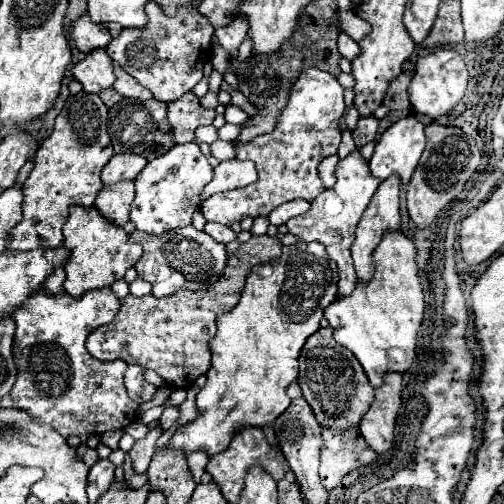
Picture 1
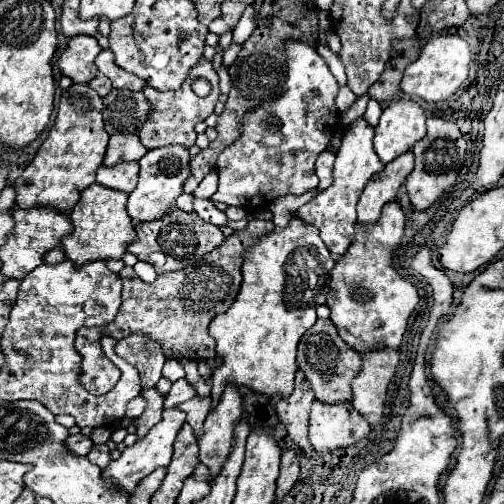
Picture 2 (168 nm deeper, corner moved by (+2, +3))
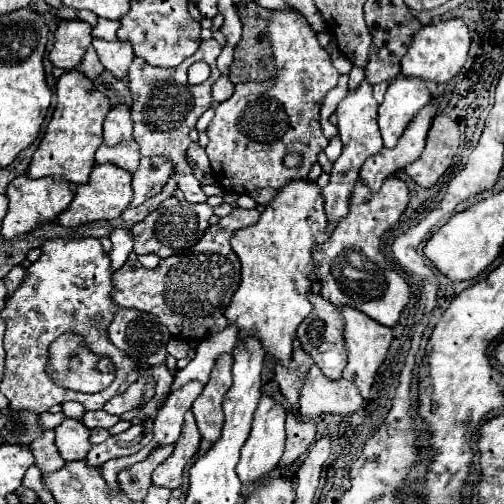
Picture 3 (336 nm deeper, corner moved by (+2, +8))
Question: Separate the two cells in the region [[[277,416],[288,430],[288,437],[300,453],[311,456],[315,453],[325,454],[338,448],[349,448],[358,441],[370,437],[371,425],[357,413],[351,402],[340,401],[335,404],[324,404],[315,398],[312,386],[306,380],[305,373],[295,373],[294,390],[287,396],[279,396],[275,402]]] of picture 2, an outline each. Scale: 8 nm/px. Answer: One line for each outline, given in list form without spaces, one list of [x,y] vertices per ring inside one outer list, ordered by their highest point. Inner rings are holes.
[[[298,369],[292,393],[279,396],[275,402],[277,416],[285,430],[288,430],[288,437],[305,456],[316,453],[308,438],[309,413],[314,399],[312,386],[306,380],[305,373]]]
[[[319,399],[312,401],[309,413],[308,438],[317,454],[333,452],[338,448],[349,448],[358,441],[370,437],[371,425],[357,413],[351,402],[340,401],[335,404],[324,404]]]

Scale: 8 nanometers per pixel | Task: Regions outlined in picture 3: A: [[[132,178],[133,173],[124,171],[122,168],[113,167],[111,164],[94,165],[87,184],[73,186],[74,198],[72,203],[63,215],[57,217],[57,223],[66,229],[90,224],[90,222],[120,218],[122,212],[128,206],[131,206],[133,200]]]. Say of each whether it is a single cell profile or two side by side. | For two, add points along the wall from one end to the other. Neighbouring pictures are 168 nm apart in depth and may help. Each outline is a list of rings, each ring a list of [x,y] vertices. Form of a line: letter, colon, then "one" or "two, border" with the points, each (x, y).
A: one

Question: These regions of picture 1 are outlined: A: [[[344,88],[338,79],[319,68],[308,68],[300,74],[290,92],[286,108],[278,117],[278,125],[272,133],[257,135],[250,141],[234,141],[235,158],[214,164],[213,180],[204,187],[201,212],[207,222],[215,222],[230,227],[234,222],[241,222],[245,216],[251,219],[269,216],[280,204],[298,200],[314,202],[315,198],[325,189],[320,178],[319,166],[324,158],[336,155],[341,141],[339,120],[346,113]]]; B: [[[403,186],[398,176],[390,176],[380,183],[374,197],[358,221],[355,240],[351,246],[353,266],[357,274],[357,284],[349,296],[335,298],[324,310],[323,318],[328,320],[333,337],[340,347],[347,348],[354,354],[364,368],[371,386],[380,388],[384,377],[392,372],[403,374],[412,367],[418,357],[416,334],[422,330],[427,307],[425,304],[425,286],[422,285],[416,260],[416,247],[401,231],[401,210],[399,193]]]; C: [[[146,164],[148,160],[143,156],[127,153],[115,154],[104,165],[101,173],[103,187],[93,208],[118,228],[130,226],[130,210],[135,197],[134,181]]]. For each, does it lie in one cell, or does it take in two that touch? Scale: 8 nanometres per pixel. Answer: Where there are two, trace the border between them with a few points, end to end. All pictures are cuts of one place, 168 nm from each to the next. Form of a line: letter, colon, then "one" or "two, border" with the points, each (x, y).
A: two, border (235, 157), (249, 159), (255, 166), (257, 178), (242, 187), (216, 192), (203, 199)
B: two, border (400, 231), (388, 231), (381, 238), (372, 253), (373, 276), (366, 282), (357, 281)
C: two, border (133, 182), (120, 181), (111, 185), (103, 185)

